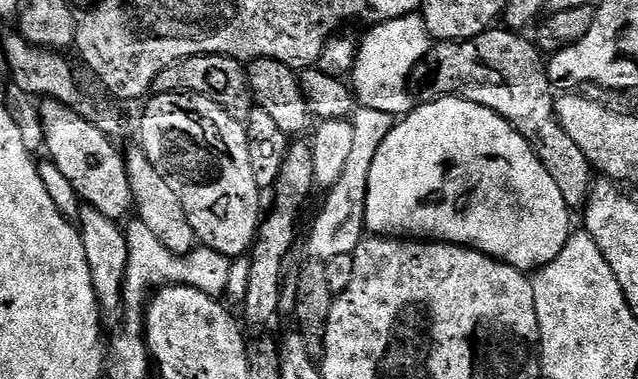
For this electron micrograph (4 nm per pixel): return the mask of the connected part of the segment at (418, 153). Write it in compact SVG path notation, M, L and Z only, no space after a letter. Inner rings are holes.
M437 98L416 105L411 113L396 121L393 132L385 136L377 157L373 159L373 168L369 168L369 192L367 193L367 230L372 235L392 240L438 240L453 246L466 246L469 250L477 250L488 254L499 262L509 264L524 272L538 271L540 266L547 266L565 248L568 238L573 233L571 227L572 211L567 209L565 200L561 200L561 192L557 188L557 180L545 172L545 164L535 155L535 150L517 133L497 112L489 108L481 108L481 104L473 104L464 98Z

